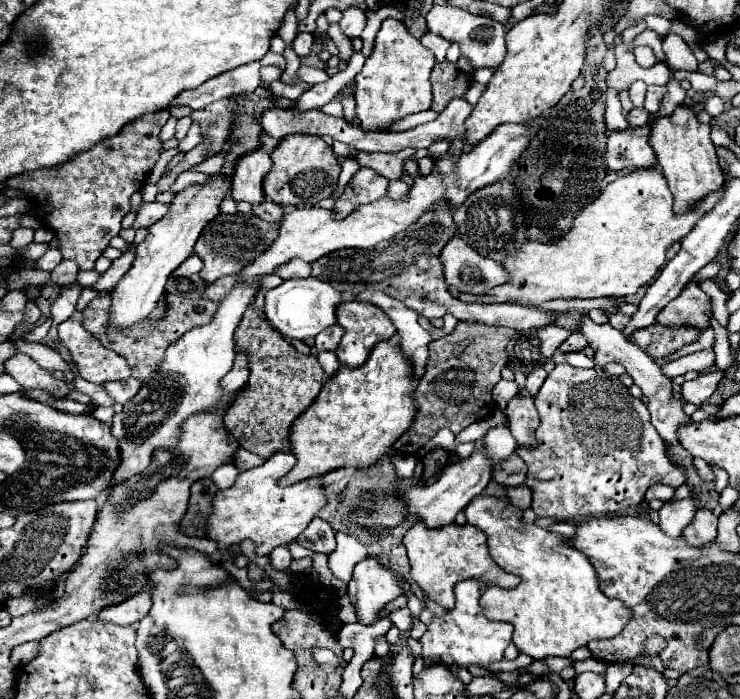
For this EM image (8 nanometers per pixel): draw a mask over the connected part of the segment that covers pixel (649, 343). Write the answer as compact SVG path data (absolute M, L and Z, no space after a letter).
M651 325L647 329L637 329L631 335L631 341L637 343L647 355L653 359L667 357L681 347L699 341L701 329L697 327L665 327L665 325Z

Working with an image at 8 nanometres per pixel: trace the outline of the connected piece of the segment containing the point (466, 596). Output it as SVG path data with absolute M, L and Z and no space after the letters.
M465 579L455 585L457 603L451 611L443 615L443 619L431 621L425 635L419 639L423 643L423 657L439 661L443 655L451 655L455 665L459 667L487 667L489 663L501 661L505 649L511 643L513 625L505 621L489 621L479 605L479 581Z

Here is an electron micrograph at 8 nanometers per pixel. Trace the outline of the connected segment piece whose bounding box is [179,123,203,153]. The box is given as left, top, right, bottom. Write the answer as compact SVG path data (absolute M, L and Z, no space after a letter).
M193 123L191 125L191 129L189 129L189 133L179 141L179 151L191 151L197 143L201 143L201 127L199 127L199 123Z

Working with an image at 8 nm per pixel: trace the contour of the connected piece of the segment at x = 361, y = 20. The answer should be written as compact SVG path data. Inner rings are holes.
M349 7L343 11L343 19L339 21L339 27L343 29L343 33L347 37L361 37L363 33L363 27L365 27L365 21L367 21L367 11L365 9L359 9L359 7Z

